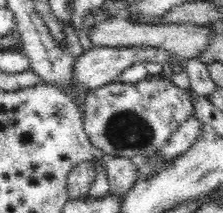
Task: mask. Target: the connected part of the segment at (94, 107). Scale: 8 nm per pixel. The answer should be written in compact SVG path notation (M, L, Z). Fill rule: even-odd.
M163 74L153 76L153 78L147 77L132 84L119 80L89 90L86 93L82 111L84 132L96 149L104 151L106 156L115 155L136 160L157 153L175 133L175 130L193 114L195 113L190 90L175 86L170 79L164 78Z

